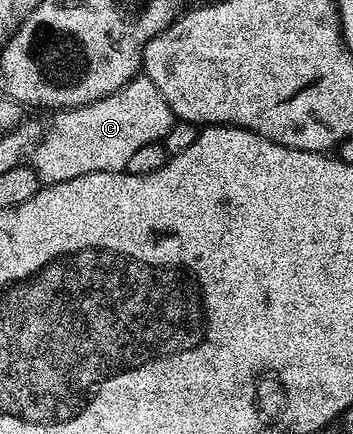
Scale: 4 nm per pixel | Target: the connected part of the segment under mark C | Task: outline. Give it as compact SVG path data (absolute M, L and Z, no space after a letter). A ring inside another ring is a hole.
M145 76L133 78L116 92L104 96L87 106L75 106L73 110L59 110L45 127L44 133L33 147L32 165L43 183L63 182L72 180L76 176L84 176L92 172L122 172L125 171L129 158L144 144L162 142L166 134L174 127L176 121L172 108L168 108L168 100L160 96L160 88L152 84L152 80Z

